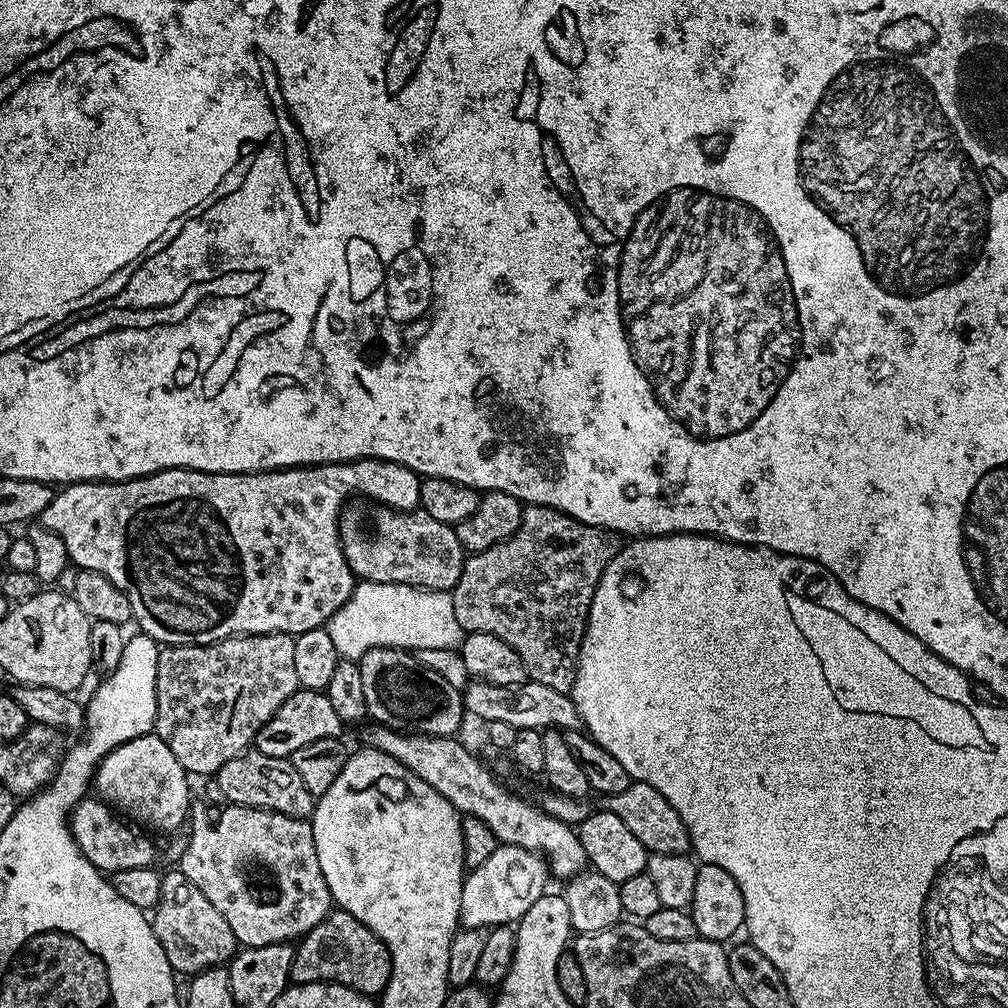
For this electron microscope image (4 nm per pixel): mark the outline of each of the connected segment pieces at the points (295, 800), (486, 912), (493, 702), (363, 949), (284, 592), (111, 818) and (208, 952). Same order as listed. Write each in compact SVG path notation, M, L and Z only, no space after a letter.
M249 750L243 756L230 758L226 766L217 770L214 782L222 790L224 800L229 805L241 804L247 808L265 808L287 816L311 817L314 798L306 790L298 770L294 770L291 759L283 756L267 756Z
M509 844L497 845L495 852L481 866L465 875L459 902L460 924L465 928L489 929L519 923L530 906L547 893L548 880L548 864L539 853Z
M473 679L472 685L467 689L463 689L464 707L469 713L472 712L477 716L476 720L487 722L489 725L505 724L511 730L519 730L522 728L538 728L541 730L576 730L581 727L580 715L576 709L576 703L572 701L571 695L566 692L553 690L551 686L542 686L541 684L533 684L525 682L519 685L518 690L515 687L507 688L506 686L498 686L491 684L485 680Z
M339 910L329 912L326 919L302 937L295 945L290 966L293 985L341 984L369 998L379 997L383 993L391 973L390 950L386 950L382 938L362 926L354 914Z
M348 460L344 464L321 464L319 466L305 466L303 468L281 468L271 472L199 472L193 468L167 468L161 472L155 472L149 476L139 476L133 480L117 480L115 482L81 482L79 484L69 484L61 487L59 491L53 495L50 506L46 506L46 510L39 517L39 523L44 524L50 530L54 530L54 534L58 534L58 538L62 538L62 542L66 542L66 550L68 551L69 561L77 569L86 572L97 572L98 574L106 574L106 578L110 578L110 582L114 582L120 590L126 594L126 598L130 598L130 610L132 618L137 628L143 635L154 638L156 643L161 646L171 646L173 644L216 644L220 640L225 640L231 636L261 636L262 634L270 634L271 632L286 632L289 636L295 638L301 632L306 630L314 630L315 628L323 628L328 623L328 619L339 610L342 605L352 597L352 590L356 587L357 577L352 575L350 566L344 557L344 550L340 545L340 513L345 504L349 503L350 498L359 494L361 497L367 498L377 504L386 504L390 508L396 508L400 512L410 512L420 508L420 482L421 477L416 473L411 472L406 466L401 464L391 464L389 460Z
M99 798L81 800L72 810L70 823L78 850L82 850L85 858L105 874L135 870L137 866L150 868L157 863L156 844L151 840L153 837L147 831L125 822Z
M179 870L163 873L162 894L151 913L152 929L170 962L173 973L184 978L198 975L207 968L227 965L238 951L238 941L230 922L210 903L210 898Z

